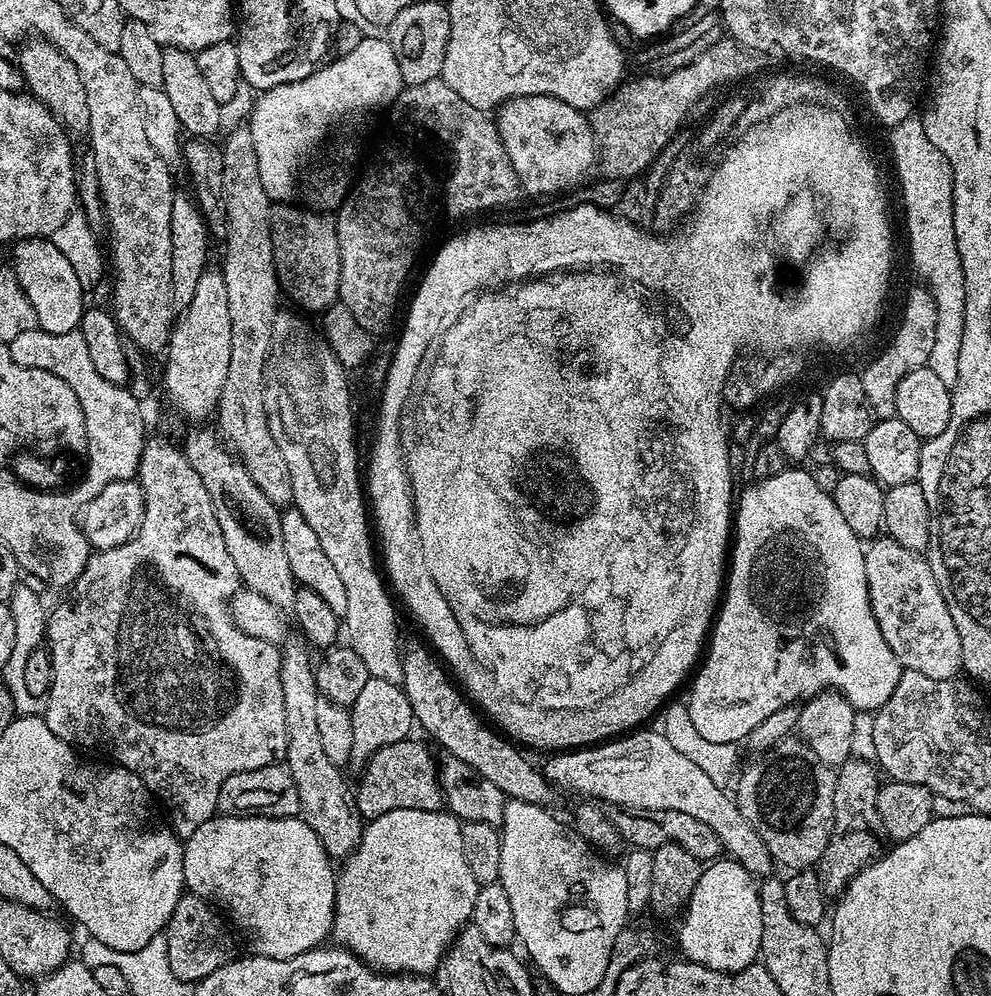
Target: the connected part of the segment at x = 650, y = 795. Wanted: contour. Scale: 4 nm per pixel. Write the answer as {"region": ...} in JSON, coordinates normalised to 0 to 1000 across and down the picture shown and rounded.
{"region":[[[642,733],[600,749],[554,758],[550,762],[553,764],[547,767],[549,780],[562,792],[586,795],[589,801],[598,801],[603,805],[612,803],[618,807],[617,809],[652,813],[688,813],[688,817],[696,817],[696,821],[712,825],[712,829],[716,829],[716,833],[725,837],[728,852],[738,862],[744,863],[760,882],[774,881],[781,871],[779,858],[773,853],[769,841],[765,841],[765,833],[761,833],[761,829],[757,829],[757,825],[749,821],[749,813],[743,808],[742,802],[736,796],[734,799],[731,796],[732,792],[720,786],[701,765],[696,765],[696,761],[691,761],[685,753],[680,753],[680,749],[672,745],[669,734],[650,734],[654,733]]]}

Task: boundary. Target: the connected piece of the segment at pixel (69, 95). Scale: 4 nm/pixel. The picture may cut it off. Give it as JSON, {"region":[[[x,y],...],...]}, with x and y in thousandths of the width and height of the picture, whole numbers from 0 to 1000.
{"region":[[[43,38],[25,39],[19,45],[18,59],[27,91],[44,103],[51,119],[59,121],[70,138],[88,138],[91,127],[91,110],[87,90],[83,86],[83,78],[75,66],[75,62],[71,62],[71,58],[67,58],[67,54],[62,48],[57,48],[50,41]]]}

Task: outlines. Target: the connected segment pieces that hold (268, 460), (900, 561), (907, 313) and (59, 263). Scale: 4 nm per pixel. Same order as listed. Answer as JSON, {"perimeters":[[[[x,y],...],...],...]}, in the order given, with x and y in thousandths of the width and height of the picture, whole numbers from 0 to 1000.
{"perimeters":[[[[249,127],[235,129],[224,142],[224,195],[228,201],[228,237],[224,242],[226,248],[226,266],[224,272],[228,283],[228,303],[232,303],[232,367],[228,374],[228,384],[224,388],[224,400],[216,415],[217,429],[231,454],[252,472],[252,480],[260,484],[260,492],[272,500],[280,508],[295,506],[295,485],[293,471],[285,461],[285,452],[272,436],[272,424],[268,420],[266,407],[266,368],[270,366],[270,354],[274,351],[274,323],[279,318],[279,264],[274,254],[274,222],[272,220],[272,199],[260,179],[260,161],[256,155],[255,140]]],[[[892,536],[881,541],[873,549],[872,563],[878,608],[882,612],[886,633],[890,633],[890,641],[894,641],[898,653],[902,653],[905,668],[909,672],[926,673],[926,677],[935,677],[938,681],[966,682],[973,669],[971,641],[967,641],[967,629],[963,629],[963,620],[959,620],[955,600],[951,600],[951,592],[947,592],[947,584],[938,572],[935,561],[927,554],[914,552],[914,548],[906,548],[902,540]]],[[[932,287],[918,290],[912,314],[908,317],[908,326],[905,327],[900,342],[867,374],[874,404],[885,423],[903,418],[906,384],[910,384],[910,380],[918,376],[918,371],[926,371],[935,366],[938,350],[942,347],[942,326],[946,323],[947,311],[940,294]]],[[[31,237],[11,246],[12,274],[18,279],[30,307],[34,307],[36,328],[50,335],[71,335],[78,332],[87,308],[87,291],[71,267],[70,260],[54,247],[51,239]]]]}

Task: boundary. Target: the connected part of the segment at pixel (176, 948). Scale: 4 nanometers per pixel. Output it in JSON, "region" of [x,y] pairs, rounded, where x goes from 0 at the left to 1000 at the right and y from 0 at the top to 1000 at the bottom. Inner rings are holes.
{"region":[[[187,898],[183,900],[180,910],[176,910],[176,918],[172,918],[163,939],[170,951],[172,970],[181,984],[207,984],[213,976],[229,968],[232,963],[230,936],[214,915],[216,912],[211,905],[202,900]]]}

